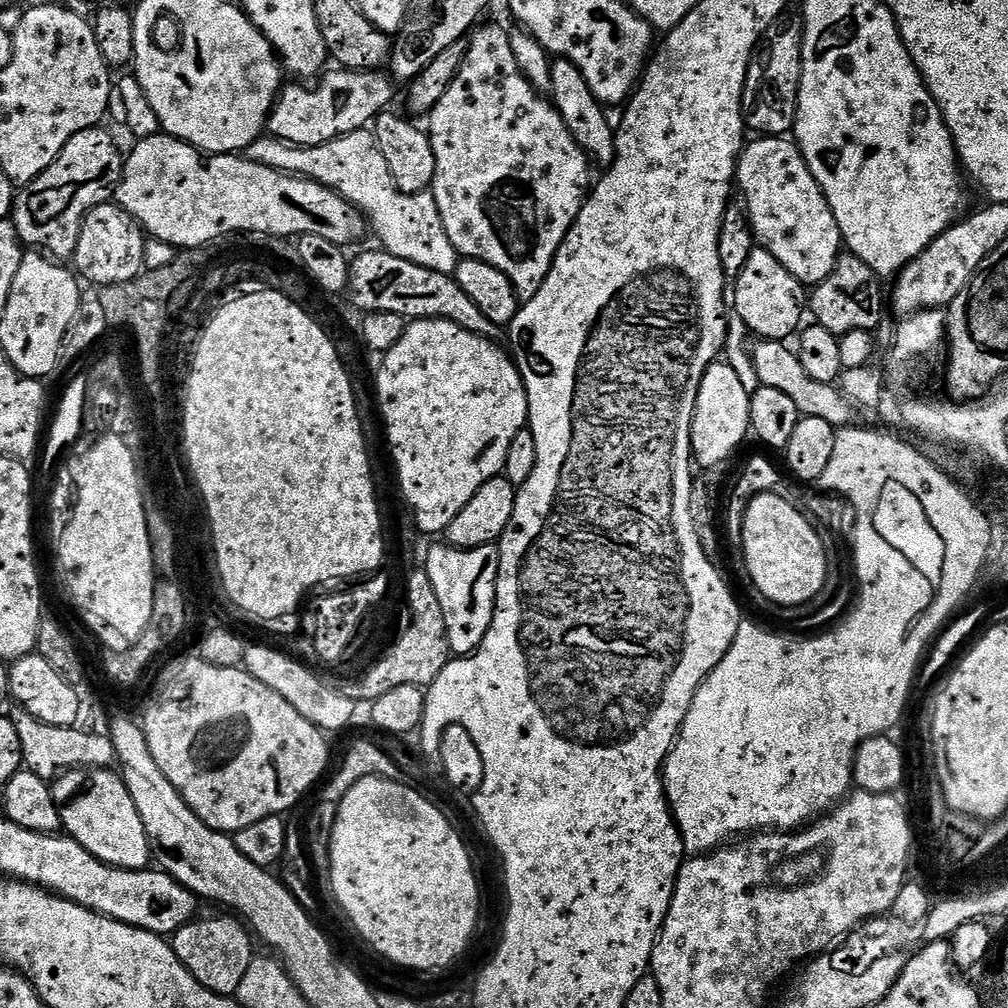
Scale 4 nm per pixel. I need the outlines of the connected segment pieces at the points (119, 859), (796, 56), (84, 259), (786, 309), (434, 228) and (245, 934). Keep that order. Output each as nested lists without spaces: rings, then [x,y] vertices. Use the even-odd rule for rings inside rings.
[[[71,768],[69,772],[61,772],[51,785],[52,796],[55,798],[60,810],[60,823],[63,831],[71,836],[94,858],[104,864],[112,864],[116,868],[134,868],[144,870],[149,867],[148,859],[154,856],[154,845],[146,834],[146,826],[142,826],[142,818],[138,818],[138,809],[134,807],[134,798],[130,798],[130,790],[124,785],[115,771],[106,768]]]
[[[781,18],[762,37],[758,54],[753,55],[744,87],[744,123],[756,134],[787,137],[796,126],[800,79],[804,69],[804,26],[799,19]]]
[[[114,202],[99,204],[84,217],[72,262],[81,279],[98,288],[132,281],[145,269],[147,241],[144,229],[124,208]]]
[[[753,247],[742,274],[735,277],[734,284],[734,312],[742,318],[742,322],[746,322],[749,333],[755,334],[761,340],[784,342],[789,339],[787,336],[792,331],[795,333],[801,327],[800,319],[806,316],[805,285],[794,278],[794,274],[790,274],[790,270],[786,270],[786,266],[782,266],[782,262],[778,262],[778,258],[774,258],[774,254],[770,254],[765,248]]]
[[[360,128],[357,132],[342,134],[325,144],[313,148],[299,148],[297,144],[288,144],[274,135],[265,134],[246,149],[247,159],[258,162],[262,166],[270,166],[279,172],[289,172],[292,176],[302,176],[305,180],[317,180],[336,192],[341,192],[352,204],[355,204],[370,221],[373,233],[380,235],[383,251],[394,254],[398,258],[406,258],[414,262],[414,266],[426,266],[430,270],[438,270],[438,274],[453,275],[460,265],[461,255],[454,242],[450,242],[450,234],[446,234],[446,226],[442,224],[442,214],[438,212],[438,202],[431,191],[419,192],[411,196],[402,194],[390,174],[390,166],[386,166],[386,158],[378,148],[375,131]]]
[[[197,915],[195,920],[172,933],[170,943],[182,966],[190,970],[199,984],[206,986],[206,990],[214,994],[232,998],[239,993],[242,978],[246,978],[246,970],[250,970],[250,962],[254,958],[254,936],[235,915],[224,915],[228,916]]]

